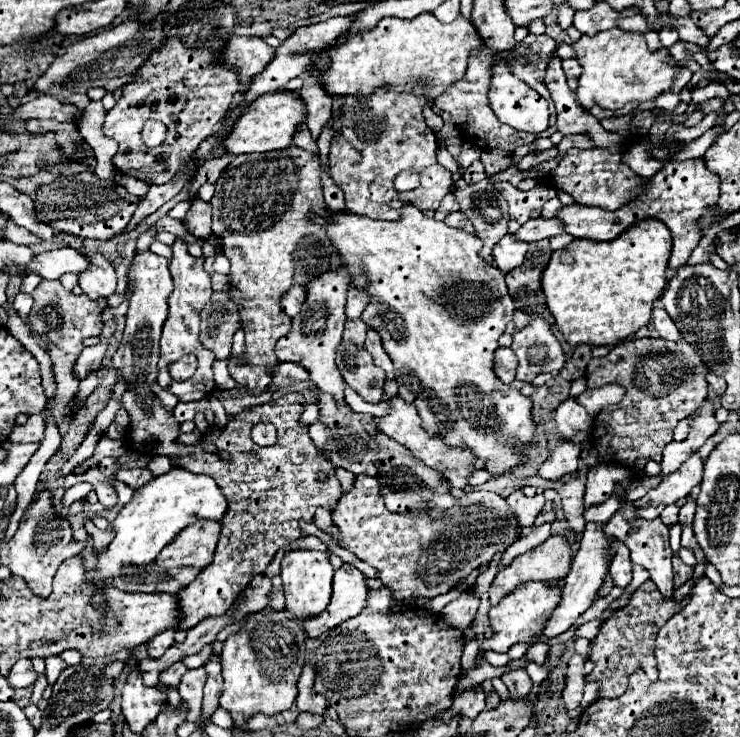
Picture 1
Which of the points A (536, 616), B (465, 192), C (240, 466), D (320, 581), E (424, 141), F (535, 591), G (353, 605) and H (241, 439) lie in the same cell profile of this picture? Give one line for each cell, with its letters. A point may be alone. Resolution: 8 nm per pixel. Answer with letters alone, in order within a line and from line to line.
A F
B
C H
D
E
G

